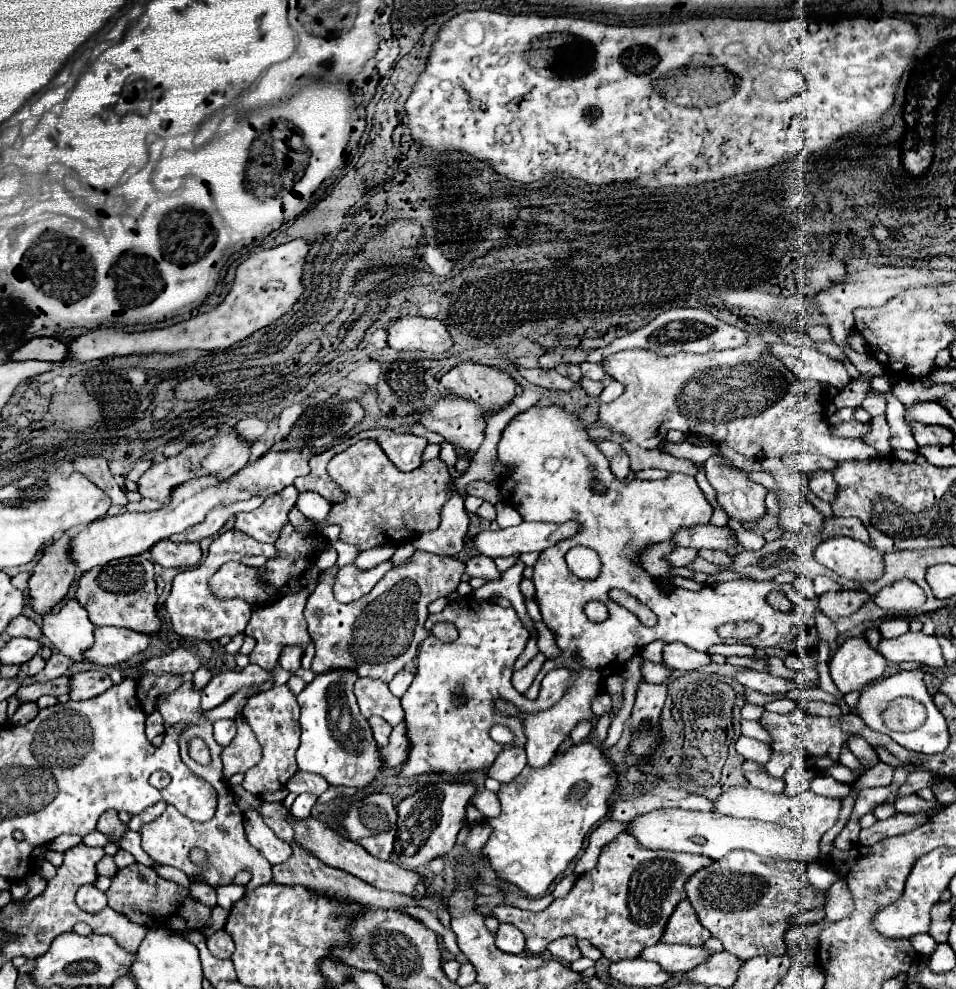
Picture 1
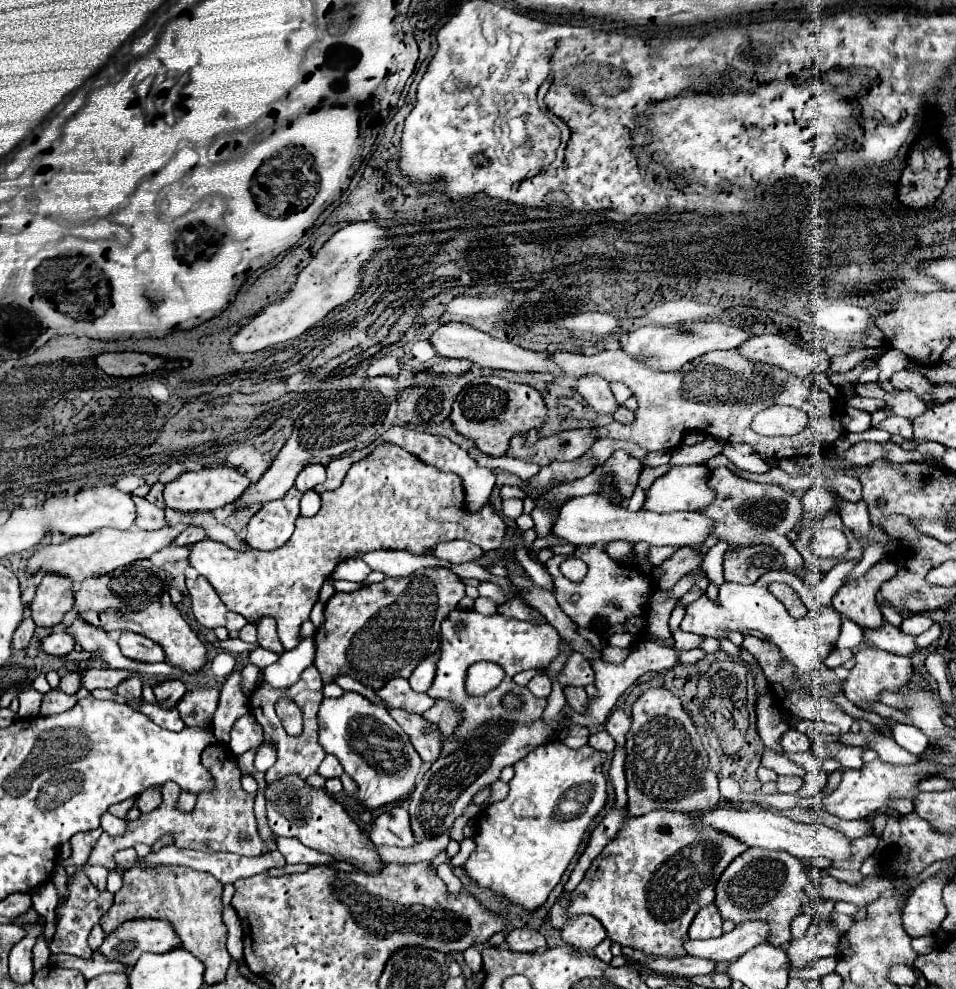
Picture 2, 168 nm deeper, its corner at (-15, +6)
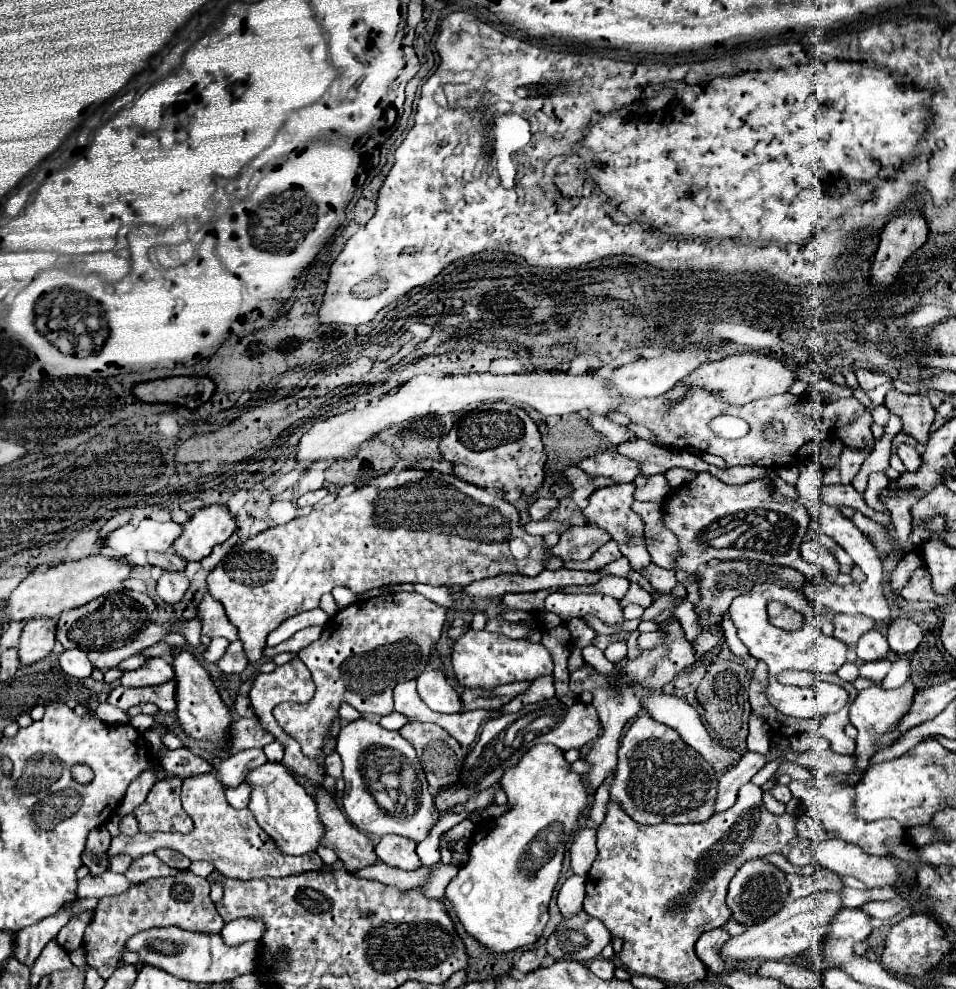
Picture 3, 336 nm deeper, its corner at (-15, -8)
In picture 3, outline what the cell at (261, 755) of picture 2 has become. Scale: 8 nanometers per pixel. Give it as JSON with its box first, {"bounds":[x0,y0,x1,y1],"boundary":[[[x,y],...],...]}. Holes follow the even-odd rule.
{"bounds":[263,741,285,761],"boundary":[[[279,741],[267,745],[263,751],[265,751],[265,755],[269,757],[269,761],[281,761],[281,759],[283,759],[283,753],[285,753],[285,749],[283,749],[283,745],[281,745]]]}

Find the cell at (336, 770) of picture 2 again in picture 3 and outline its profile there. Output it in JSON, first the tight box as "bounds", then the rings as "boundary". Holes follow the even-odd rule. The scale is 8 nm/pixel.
{"bounds":[325,751,341,779],"boundary":[[[335,751],[335,755],[327,755],[325,769],[327,769],[327,775],[331,775],[335,779],[341,777],[341,759],[339,759],[339,753],[337,751]]]}

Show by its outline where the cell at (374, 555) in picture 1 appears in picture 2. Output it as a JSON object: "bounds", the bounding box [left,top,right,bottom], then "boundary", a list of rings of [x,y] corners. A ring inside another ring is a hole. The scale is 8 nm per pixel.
{"bounds":[333,559,373,581],"boundary":[[[351,559],[351,561],[343,561],[337,565],[333,579],[347,579],[347,581],[363,581],[373,569],[359,559]]]}

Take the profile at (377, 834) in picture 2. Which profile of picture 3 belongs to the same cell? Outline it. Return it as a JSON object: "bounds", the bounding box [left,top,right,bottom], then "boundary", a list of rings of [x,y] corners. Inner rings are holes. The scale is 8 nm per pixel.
{"bounds":[375,835,421,871],"boundary":[[[385,835],[375,845],[375,853],[389,867],[399,867],[405,871],[415,871],[421,867],[421,861],[415,853],[415,843],[399,835]]]}

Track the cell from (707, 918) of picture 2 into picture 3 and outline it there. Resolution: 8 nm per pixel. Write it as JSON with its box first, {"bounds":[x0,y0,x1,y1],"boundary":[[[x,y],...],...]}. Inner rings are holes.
{"bounds":[695,927,729,973],"boundary":[[[719,927],[715,931],[707,931],[705,935],[699,937],[695,949],[697,949],[697,957],[707,965],[707,969],[711,973],[721,973],[725,971],[727,963],[723,963],[723,959],[719,959],[719,947],[723,947],[723,943],[727,943],[729,933]]]}

